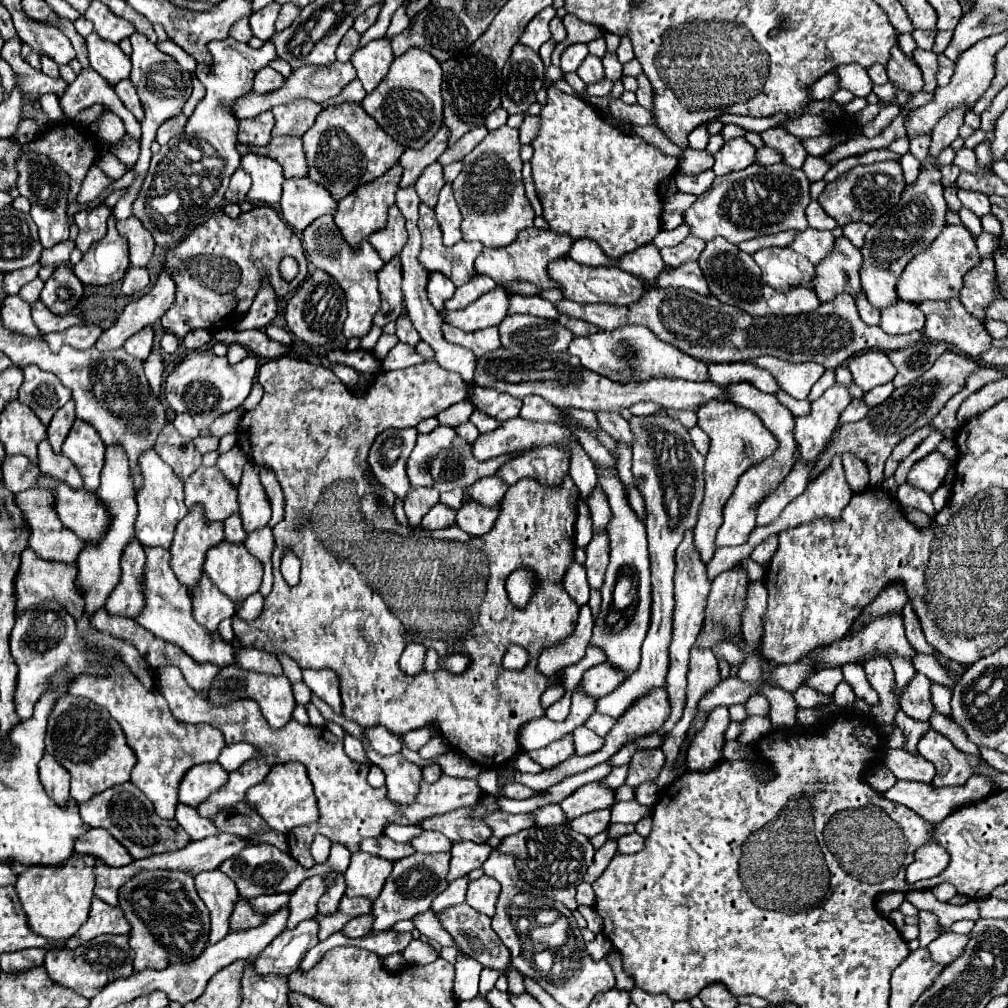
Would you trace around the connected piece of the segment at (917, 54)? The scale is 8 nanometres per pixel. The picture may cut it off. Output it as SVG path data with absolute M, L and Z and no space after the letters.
M914 50L912 56L922 70L924 92L934 92L936 90L936 60L938 60L938 56L934 52L926 52L926 50Z

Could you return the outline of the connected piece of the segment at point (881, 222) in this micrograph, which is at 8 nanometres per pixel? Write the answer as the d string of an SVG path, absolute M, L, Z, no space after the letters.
M956 108L952 110L948 116L940 118L940 122L934 126L932 130L932 142L930 142L930 150L928 150L928 160L924 160L924 164L920 166L920 174L916 178L914 184L908 184L900 196L900 202L896 206L892 206L886 214L882 214L868 230L866 238L864 238L864 264L862 264L862 290L866 294L866 298L870 300L872 306L876 308L884 308L890 306L892 302L899 299L896 294L896 282L904 270L904 266L916 256L920 254L924 248L928 248L928 244L932 244L932 240L942 232L942 228L946 226L946 202L944 202L944 188L940 184L940 170L938 170L938 154L948 148L956 138L958 138L958 128L962 126L962 118L964 118L966 110L964 108Z

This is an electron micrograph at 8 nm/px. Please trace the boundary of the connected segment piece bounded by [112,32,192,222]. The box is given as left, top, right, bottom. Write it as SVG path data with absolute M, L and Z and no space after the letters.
M134 32L130 36L130 42L132 42L132 54L130 54L130 60L132 60L132 72L130 72L130 80L132 84L136 86L138 90L138 96L140 96L140 102L144 106L144 112L146 112L146 118L142 120L142 150L140 150L140 158L134 166L134 170L138 172L138 180L128 188L126 196L114 206L114 220L122 220L122 218L128 218L130 212L132 212L132 202L136 200L136 192L148 172L148 166L150 166L150 158L152 158L152 152L150 152L150 144L156 136L156 130L160 128L160 124L164 124L168 118L174 118L182 112L182 106L186 104L186 100L190 98L190 92L192 92L192 76L190 72L186 72L184 68L180 68L180 64L176 64L176 60L164 52L160 52L156 48L156 44L152 44L146 36Z

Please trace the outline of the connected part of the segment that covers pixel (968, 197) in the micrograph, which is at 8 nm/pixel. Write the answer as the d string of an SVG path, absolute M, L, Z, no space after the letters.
M958 190L958 198L976 216L982 218L982 216L990 214L990 200L984 194L980 194L980 192L968 192L968 190Z

